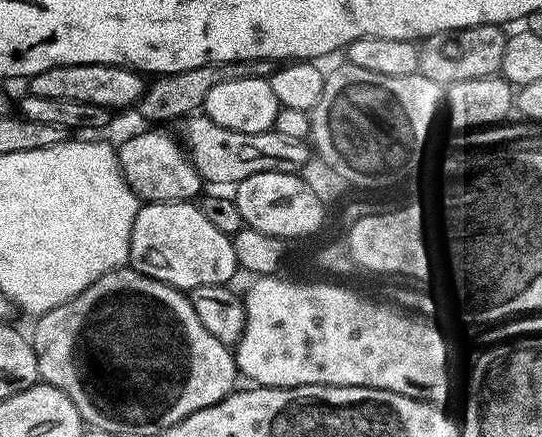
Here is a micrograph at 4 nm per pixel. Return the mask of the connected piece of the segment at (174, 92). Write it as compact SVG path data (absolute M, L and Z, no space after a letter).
M252 58L251 60L235 60L234 62L212 62L203 64L199 68L191 68L174 74L162 74L154 77L148 83L143 96L137 102L136 113L139 112L146 118L149 124L176 123L182 118L196 114L205 105L207 92L211 88L223 84L227 80L243 80L244 78L268 78L275 69L275 62L272 58Z

